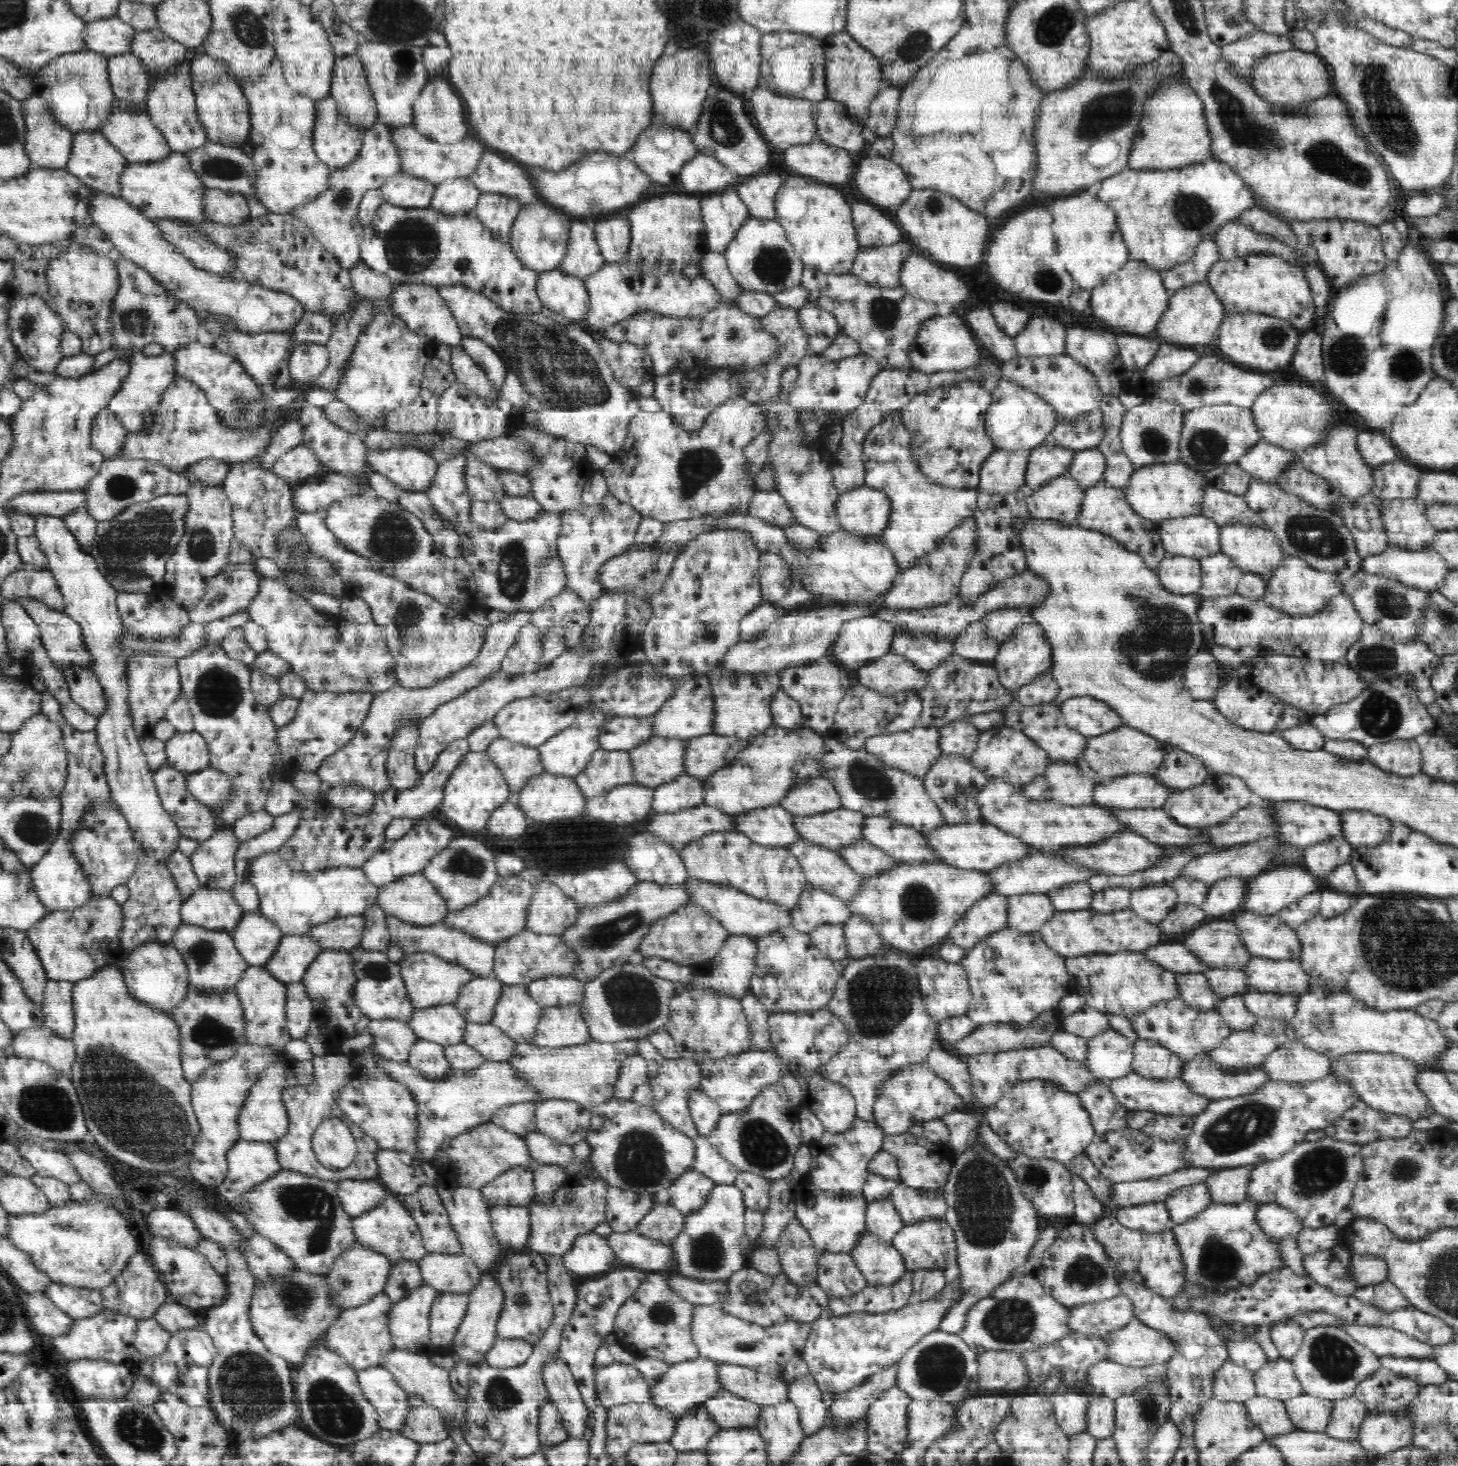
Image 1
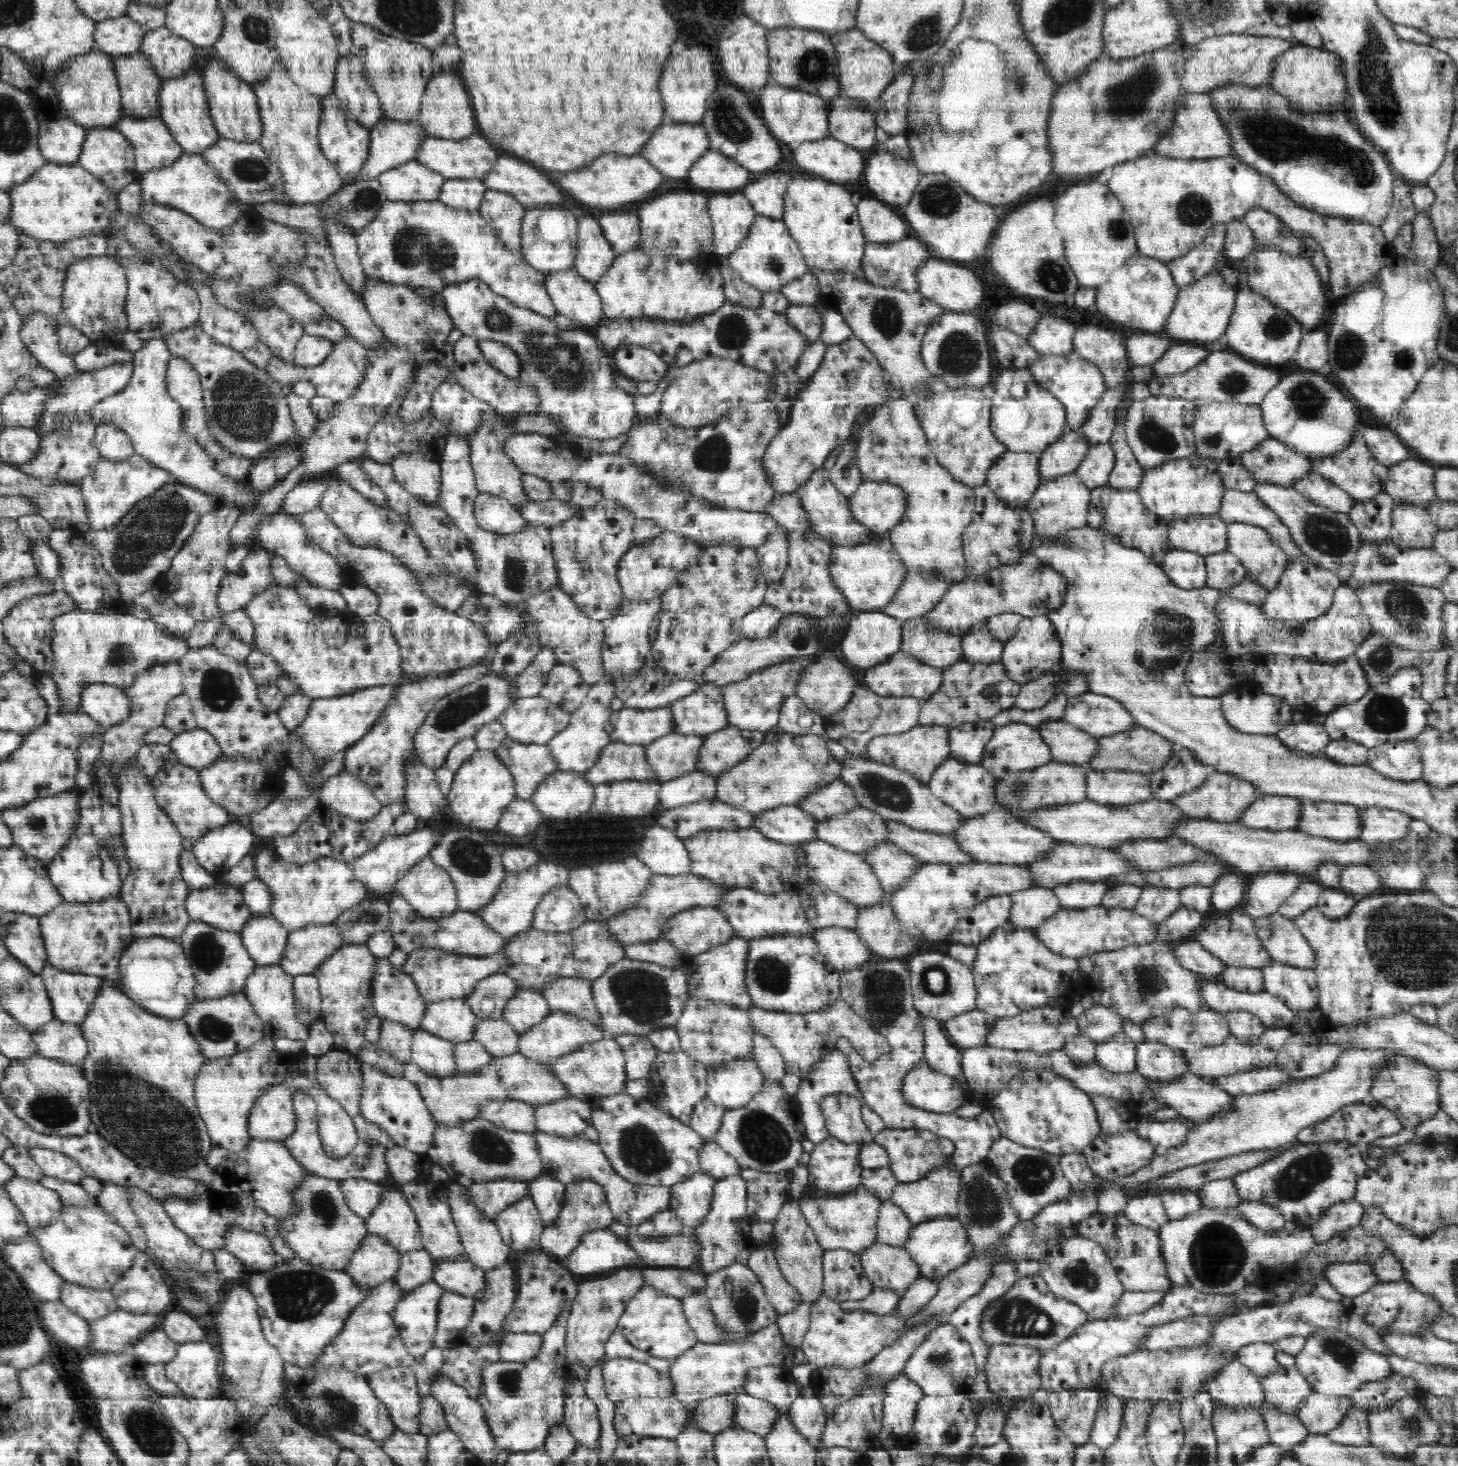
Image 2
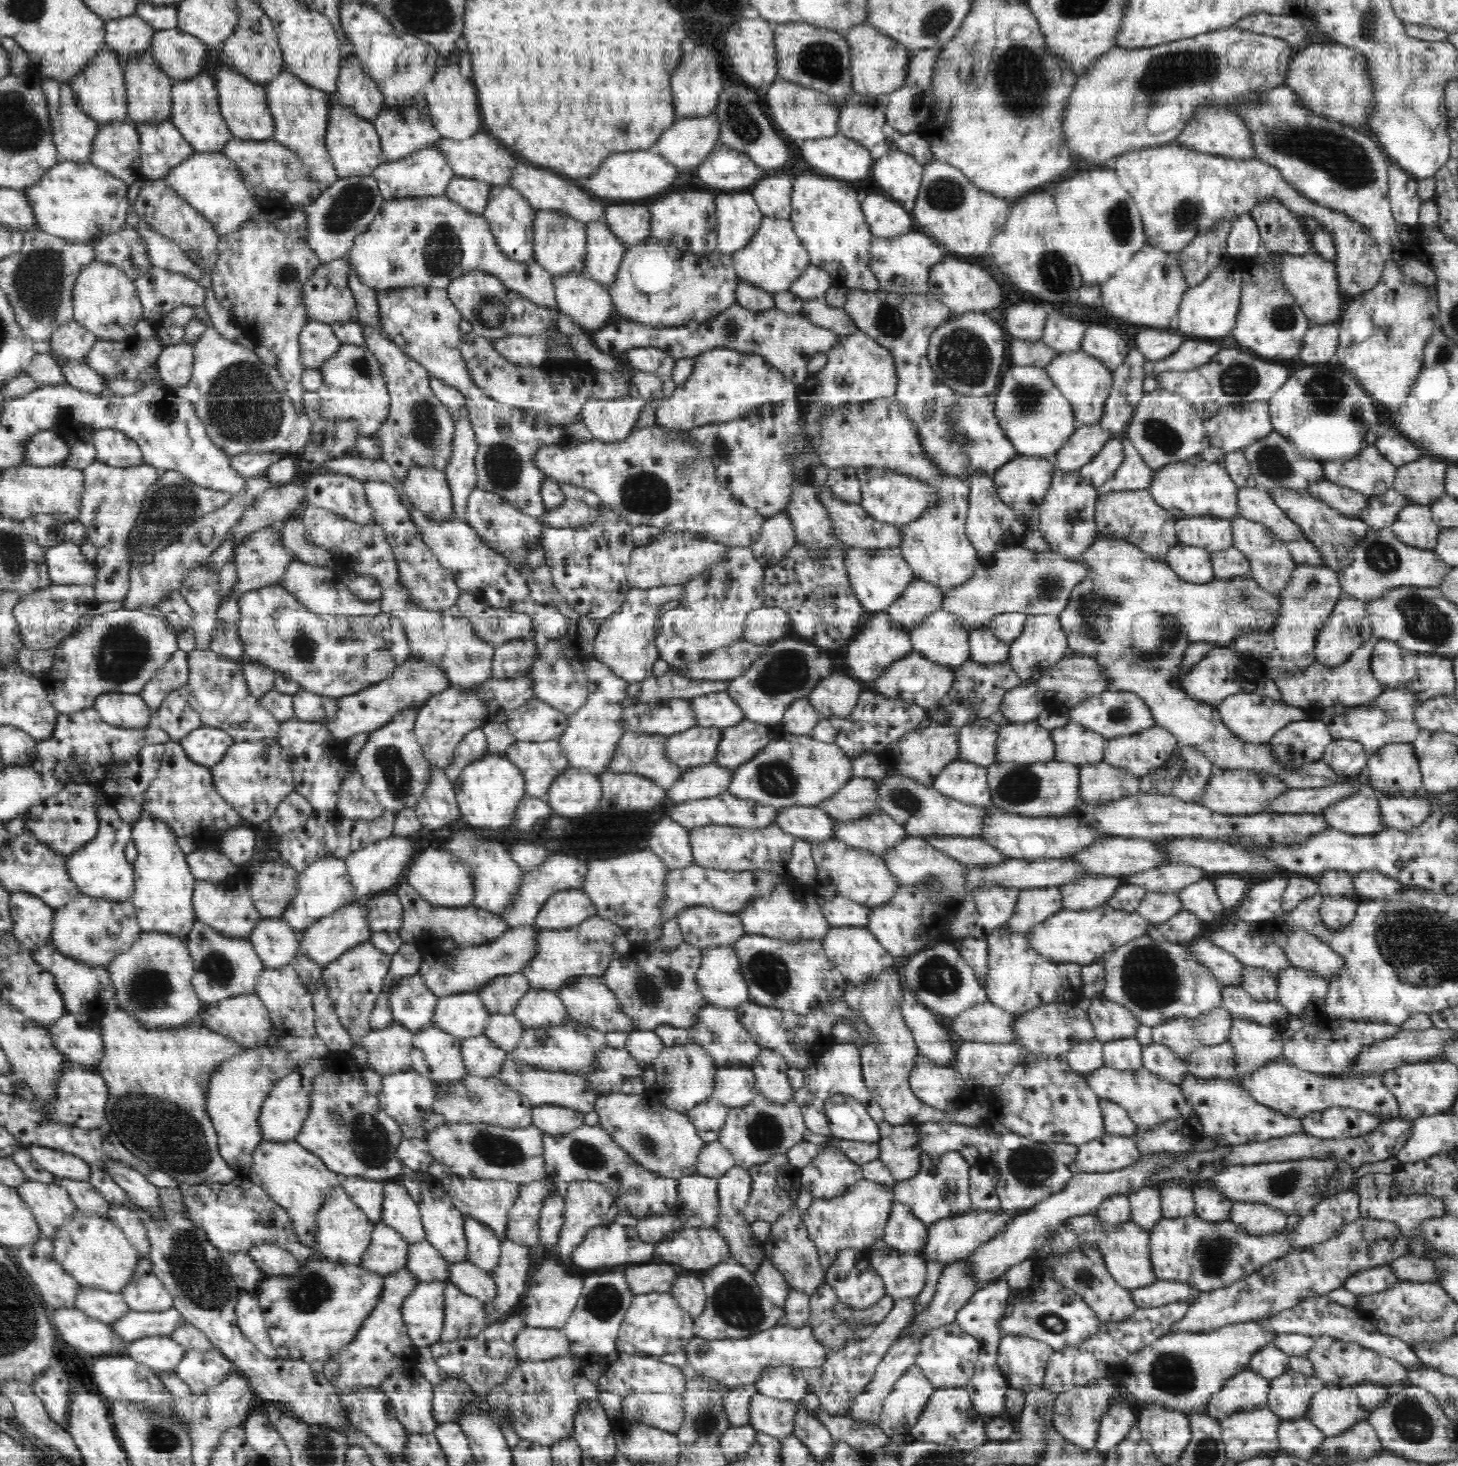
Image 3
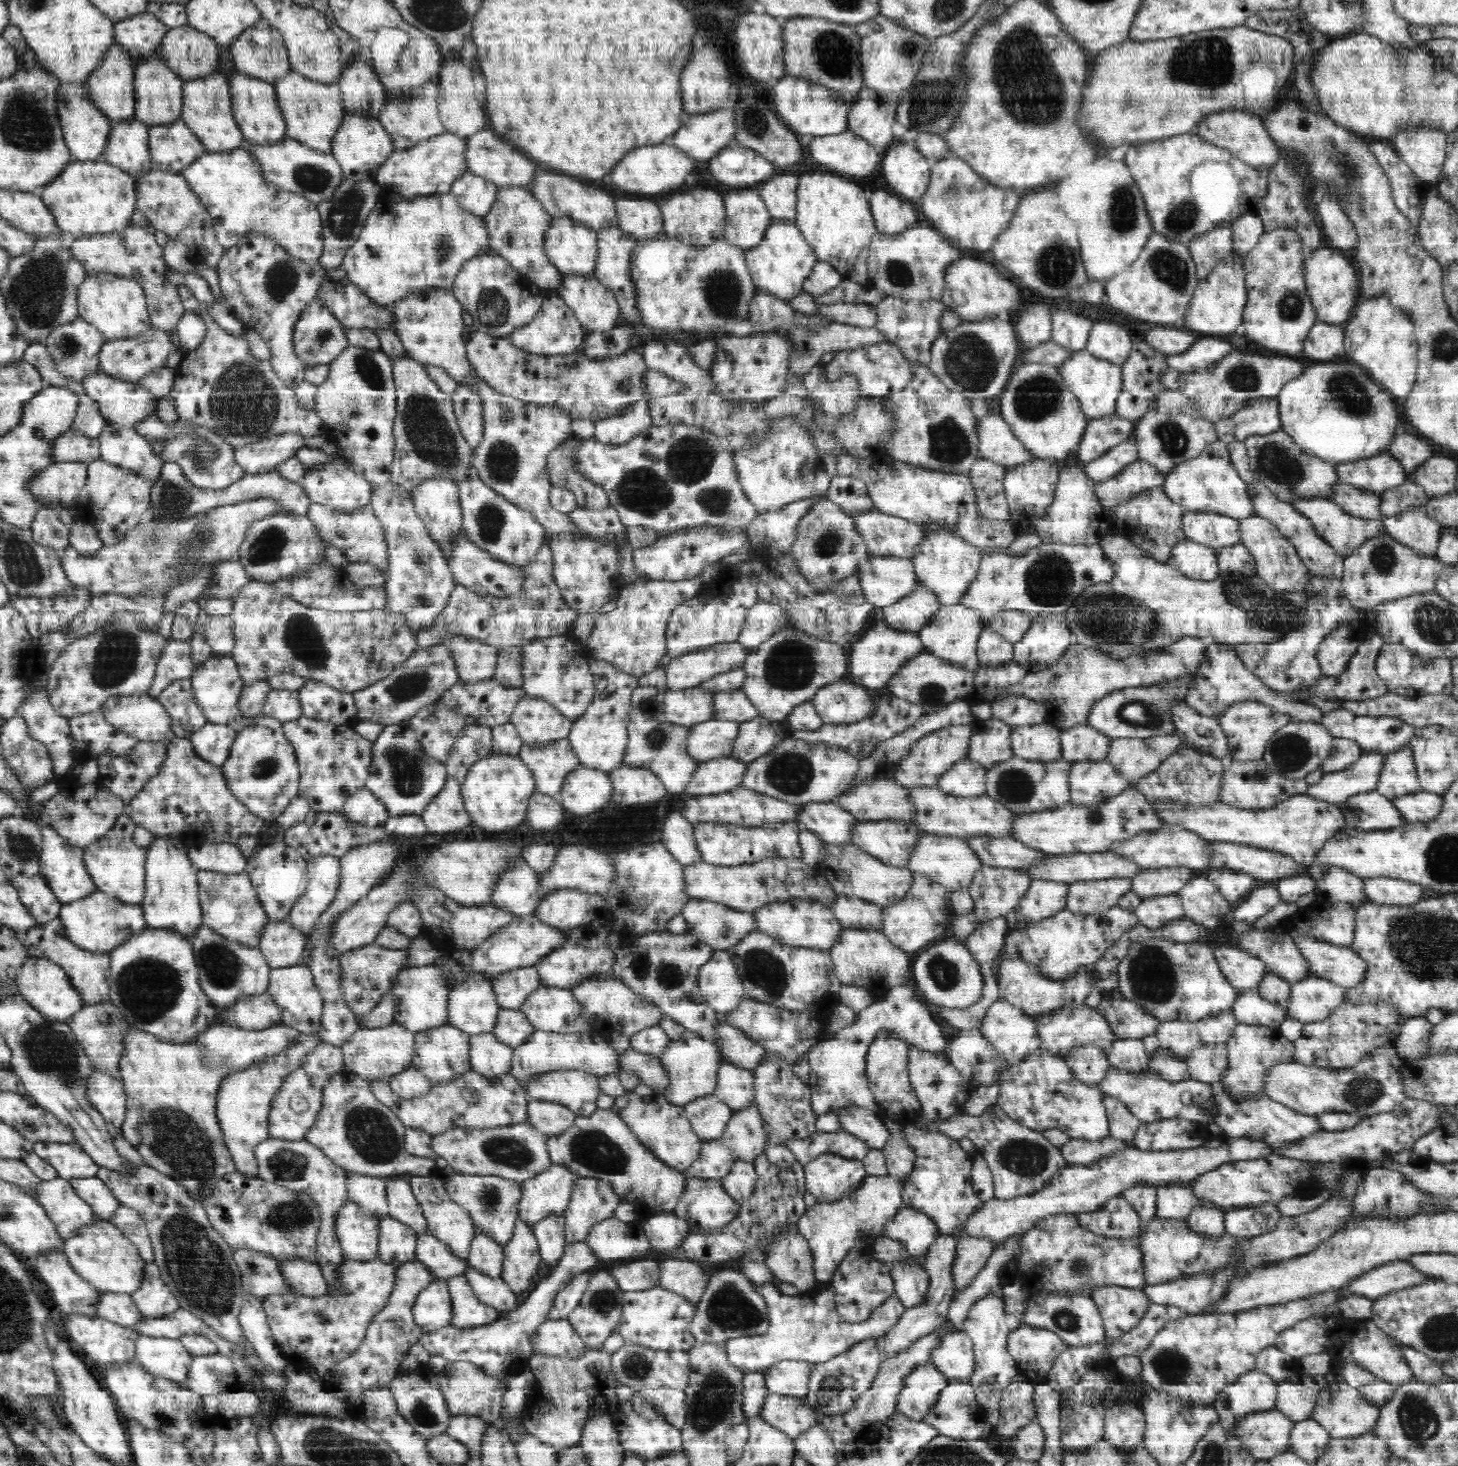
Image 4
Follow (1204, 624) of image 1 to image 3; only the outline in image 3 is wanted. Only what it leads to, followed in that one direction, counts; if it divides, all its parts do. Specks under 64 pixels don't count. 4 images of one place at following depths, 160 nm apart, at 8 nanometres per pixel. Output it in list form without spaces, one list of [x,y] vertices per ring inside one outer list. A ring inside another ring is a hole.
[[[1342,592],[1334,610],[1328,615],[1315,638],[1315,660],[1328,667],[1345,663],[1350,655],[1372,637],[1372,629],[1365,603]]]

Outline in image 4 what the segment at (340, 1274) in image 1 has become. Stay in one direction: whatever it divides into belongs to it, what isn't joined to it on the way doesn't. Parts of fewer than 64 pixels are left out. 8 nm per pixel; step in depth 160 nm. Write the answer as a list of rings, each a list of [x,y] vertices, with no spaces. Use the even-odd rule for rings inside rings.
[[[387,1215],[379,1219],[378,1259],[400,1266],[416,1258],[418,1233]]]

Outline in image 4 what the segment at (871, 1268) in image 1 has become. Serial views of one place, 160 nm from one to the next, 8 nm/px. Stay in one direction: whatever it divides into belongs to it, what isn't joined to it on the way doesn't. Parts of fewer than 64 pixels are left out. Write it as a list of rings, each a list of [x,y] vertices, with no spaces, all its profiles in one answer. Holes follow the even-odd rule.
[[[904,1260],[904,1262],[892,1263],[890,1277],[894,1281],[894,1296],[898,1297],[906,1309],[924,1304],[924,1299],[930,1290],[930,1278],[926,1270],[916,1260]]]

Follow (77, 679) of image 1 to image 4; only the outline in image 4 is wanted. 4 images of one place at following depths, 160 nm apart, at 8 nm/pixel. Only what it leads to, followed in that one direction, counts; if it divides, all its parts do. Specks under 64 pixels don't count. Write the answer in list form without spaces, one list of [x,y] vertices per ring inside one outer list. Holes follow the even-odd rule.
[[[146,694],[107,698],[101,711],[113,727],[139,741],[158,742],[172,736],[171,718],[166,708]]]

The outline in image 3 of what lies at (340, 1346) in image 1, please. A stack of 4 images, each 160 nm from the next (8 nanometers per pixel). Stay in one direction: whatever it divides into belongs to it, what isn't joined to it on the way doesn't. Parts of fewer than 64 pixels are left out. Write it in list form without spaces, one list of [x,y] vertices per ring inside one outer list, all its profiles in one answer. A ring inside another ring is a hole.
[[[404,1268],[384,1278],[384,1290],[380,1295],[380,1302],[370,1312],[362,1328],[357,1335],[336,1356],[333,1356],[324,1366],[324,1377],[338,1391],[349,1393],[362,1387],[378,1388],[384,1380],[388,1380],[390,1373],[398,1367],[403,1368],[404,1362],[414,1356],[412,1352],[417,1350],[408,1339],[404,1319],[402,1319],[402,1306],[410,1292],[418,1286],[420,1281],[414,1279],[414,1275]]]

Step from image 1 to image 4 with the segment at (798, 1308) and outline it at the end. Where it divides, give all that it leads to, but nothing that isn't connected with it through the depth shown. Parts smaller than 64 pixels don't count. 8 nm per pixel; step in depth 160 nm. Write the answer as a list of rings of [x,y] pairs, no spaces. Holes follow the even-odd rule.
[[[734,1267],[718,1270],[707,1282],[704,1295],[697,1305],[690,1324],[695,1341],[724,1344],[727,1340],[742,1336],[758,1336],[770,1327],[769,1311],[754,1283]]]

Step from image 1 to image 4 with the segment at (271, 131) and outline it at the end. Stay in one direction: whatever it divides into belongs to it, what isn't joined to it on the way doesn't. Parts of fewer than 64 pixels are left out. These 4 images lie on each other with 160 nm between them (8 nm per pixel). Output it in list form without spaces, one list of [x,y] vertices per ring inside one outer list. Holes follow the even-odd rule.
[[[290,70],[286,76],[276,79],[274,90],[285,120],[286,138],[297,140],[312,150],[330,153],[334,133],[348,114],[343,105],[340,86],[336,82],[324,84],[310,80],[303,74]]]

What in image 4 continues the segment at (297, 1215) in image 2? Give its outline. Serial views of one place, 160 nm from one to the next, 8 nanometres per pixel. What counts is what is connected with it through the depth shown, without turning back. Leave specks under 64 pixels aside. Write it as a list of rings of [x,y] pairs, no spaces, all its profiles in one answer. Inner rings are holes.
[[[350,1200],[338,1209],[335,1233],[344,1259],[354,1261],[378,1259],[379,1219]]]

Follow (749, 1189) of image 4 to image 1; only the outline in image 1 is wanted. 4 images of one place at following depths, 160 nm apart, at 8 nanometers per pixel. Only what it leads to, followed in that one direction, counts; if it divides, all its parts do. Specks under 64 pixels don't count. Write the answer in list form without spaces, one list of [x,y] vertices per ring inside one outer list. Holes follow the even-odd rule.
[[[733,1184],[714,1185],[706,1202],[694,1212],[685,1216],[683,1229],[678,1233],[676,1239],[671,1242],[674,1251],[674,1263],[670,1272],[682,1275],[702,1283],[715,1281],[728,1282],[730,1278],[738,1273],[738,1270],[750,1266],[750,1260],[754,1252],[754,1242],[745,1233],[745,1212],[746,1205],[743,1201],[743,1194]]]

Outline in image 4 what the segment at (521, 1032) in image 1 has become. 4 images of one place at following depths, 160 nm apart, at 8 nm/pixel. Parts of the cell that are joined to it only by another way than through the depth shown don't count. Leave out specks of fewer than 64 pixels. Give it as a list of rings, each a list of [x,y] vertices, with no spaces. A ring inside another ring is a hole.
[[[540,985],[529,994],[520,1009],[530,1024],[541,1031],[596,1033],[571,989]]]

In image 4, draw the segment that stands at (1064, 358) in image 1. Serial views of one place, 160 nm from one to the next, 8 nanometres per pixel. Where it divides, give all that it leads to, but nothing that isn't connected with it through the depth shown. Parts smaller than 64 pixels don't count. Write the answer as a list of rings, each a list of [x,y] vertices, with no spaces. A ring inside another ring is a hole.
[[[1074,351],[1070,360],[1066,360],[1058,369],[1064,384],[1076,395],[1080,408],[1088,419],[1114,414],[1115,404],[1122,390],[1121,366],[1097,358],[1086,351]]]

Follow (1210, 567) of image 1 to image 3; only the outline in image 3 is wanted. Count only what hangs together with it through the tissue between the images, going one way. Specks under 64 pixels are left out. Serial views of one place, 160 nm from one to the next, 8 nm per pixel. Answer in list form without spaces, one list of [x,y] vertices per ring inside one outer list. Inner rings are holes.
[[[1230,546],[1211,553],[1215,580],[1249,576],[1251,569],[1246,557],[1237,548]]]

